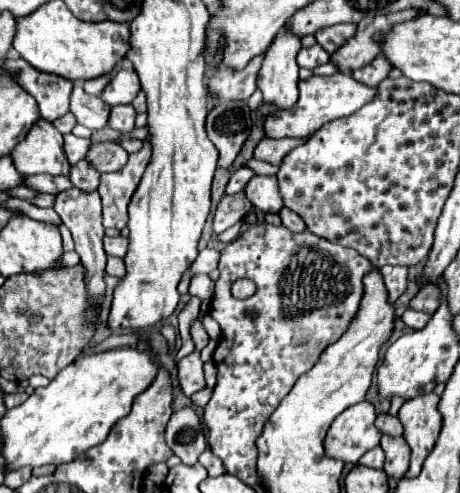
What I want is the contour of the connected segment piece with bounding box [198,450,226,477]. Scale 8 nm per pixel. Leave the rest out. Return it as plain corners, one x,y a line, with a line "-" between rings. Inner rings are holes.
210,450
203,452
199,456
198,461
202,466
204,466
204,468
207,470
208,476
210,477
218,477
220,474
224,474
224,472
226,472
224,464
220,462
220,458
212,454

